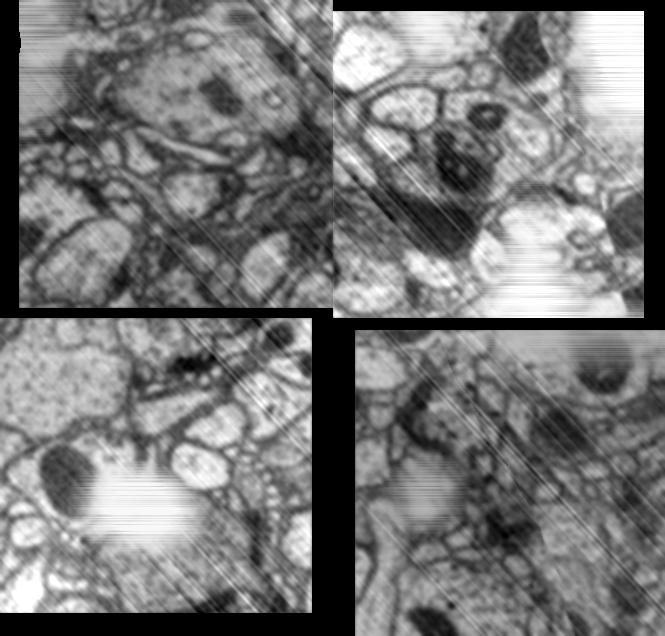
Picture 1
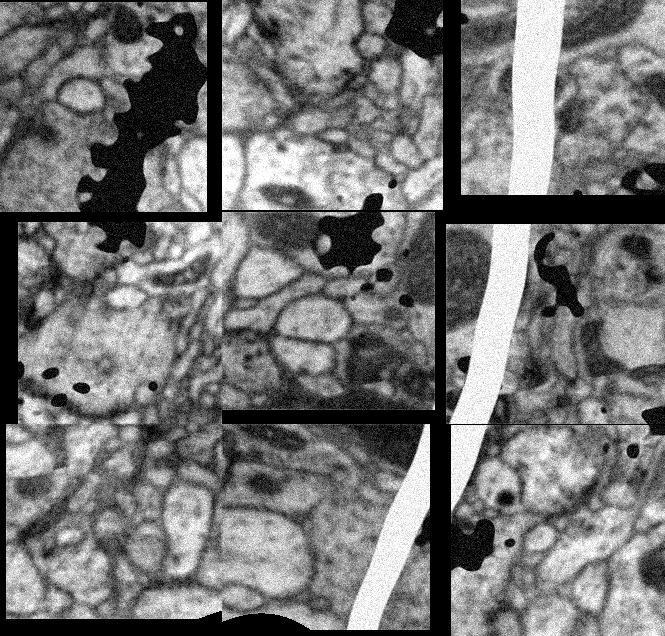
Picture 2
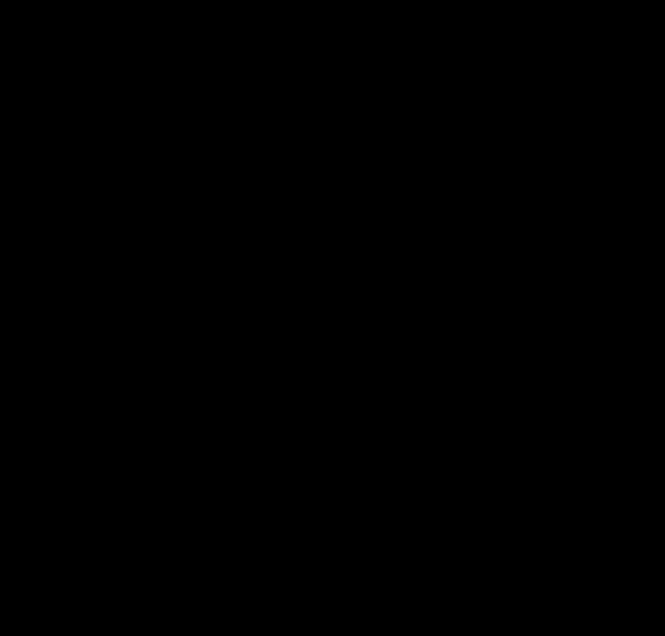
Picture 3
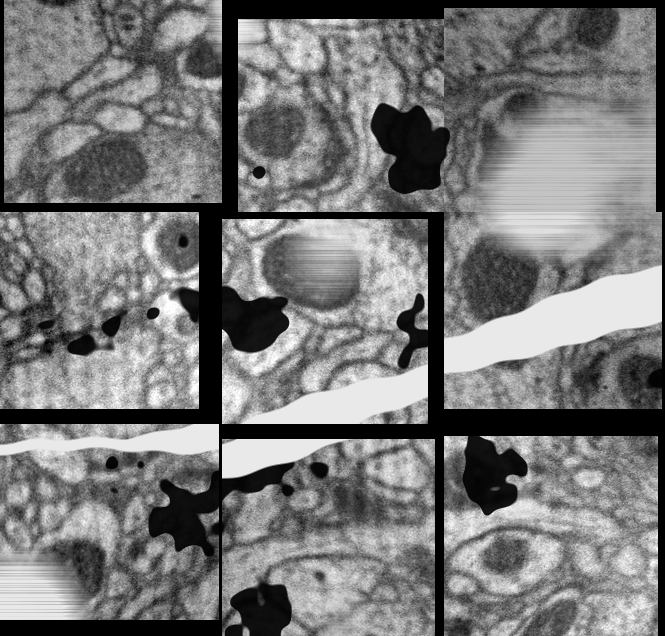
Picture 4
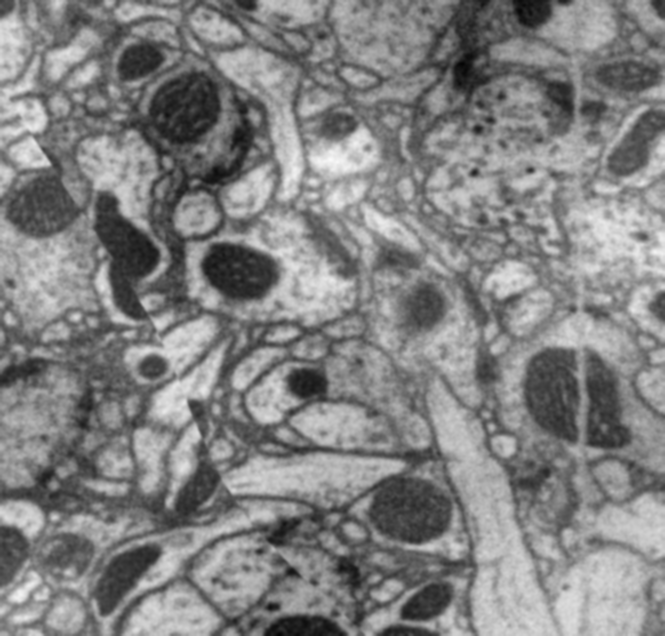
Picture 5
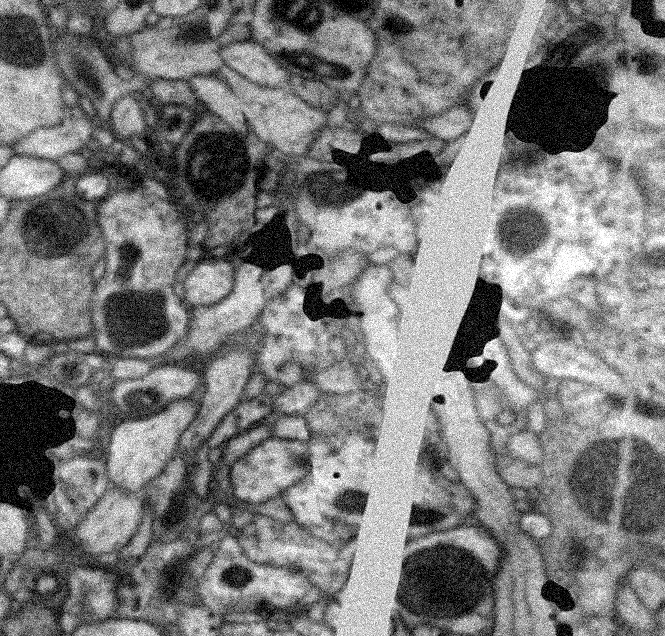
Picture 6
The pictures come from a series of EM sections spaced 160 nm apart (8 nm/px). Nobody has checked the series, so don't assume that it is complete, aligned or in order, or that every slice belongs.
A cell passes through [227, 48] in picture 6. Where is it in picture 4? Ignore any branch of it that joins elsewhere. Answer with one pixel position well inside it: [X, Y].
[300, 49]

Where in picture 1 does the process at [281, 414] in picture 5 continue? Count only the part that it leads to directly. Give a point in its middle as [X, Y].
[411, 107]

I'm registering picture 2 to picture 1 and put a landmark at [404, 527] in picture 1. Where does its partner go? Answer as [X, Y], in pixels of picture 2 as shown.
[259, 109]

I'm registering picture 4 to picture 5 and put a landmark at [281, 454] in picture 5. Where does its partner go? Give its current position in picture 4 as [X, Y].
[376, 510]

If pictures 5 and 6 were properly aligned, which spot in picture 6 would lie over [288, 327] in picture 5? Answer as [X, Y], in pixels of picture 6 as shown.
[287, 402]

